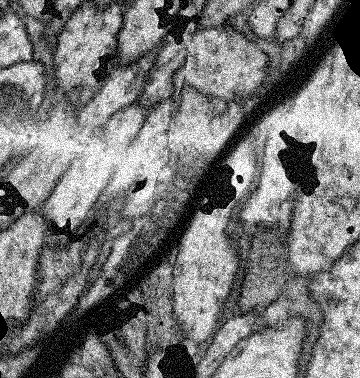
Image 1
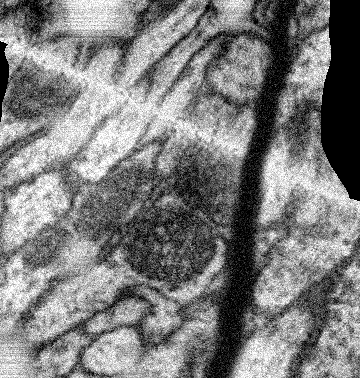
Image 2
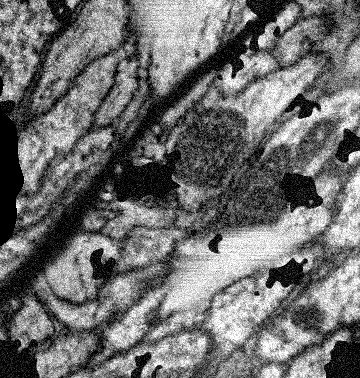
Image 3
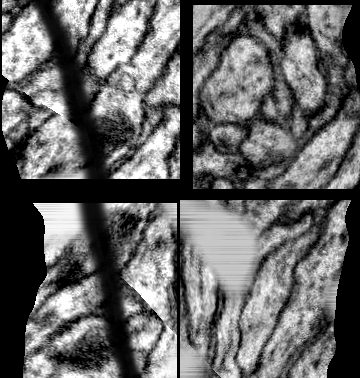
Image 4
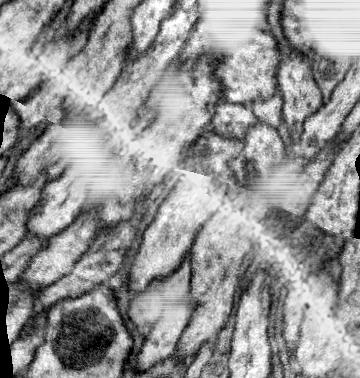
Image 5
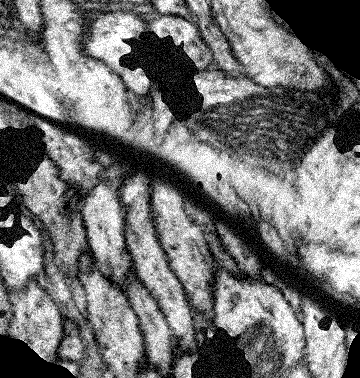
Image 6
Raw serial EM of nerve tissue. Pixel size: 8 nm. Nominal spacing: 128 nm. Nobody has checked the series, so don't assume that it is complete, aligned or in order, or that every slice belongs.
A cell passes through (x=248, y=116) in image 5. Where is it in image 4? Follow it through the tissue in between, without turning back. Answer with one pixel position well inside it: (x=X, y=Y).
(x=225, y=138)

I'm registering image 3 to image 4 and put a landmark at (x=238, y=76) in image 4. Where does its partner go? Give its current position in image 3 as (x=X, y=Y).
(x=60, y=265)

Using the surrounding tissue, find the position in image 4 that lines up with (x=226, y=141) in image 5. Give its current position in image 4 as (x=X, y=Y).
(x=231, y=161)

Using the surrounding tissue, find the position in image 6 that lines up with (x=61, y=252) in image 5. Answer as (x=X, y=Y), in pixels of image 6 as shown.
(x=180, y=327)

